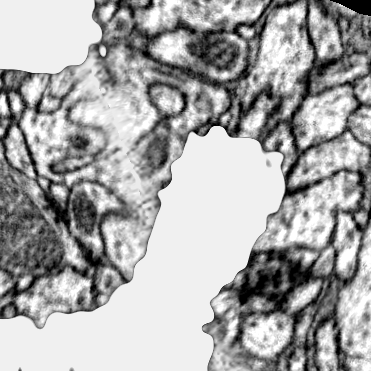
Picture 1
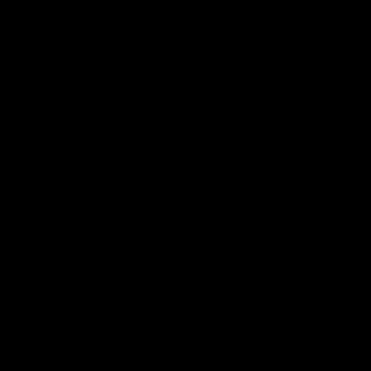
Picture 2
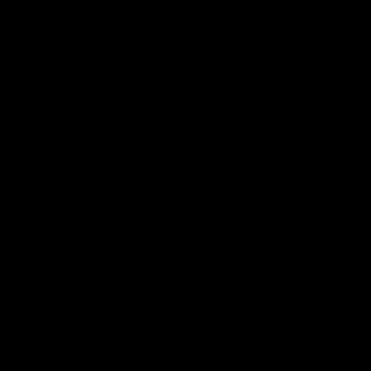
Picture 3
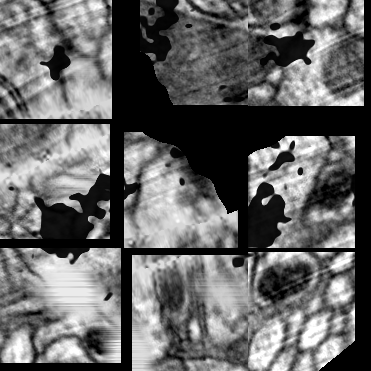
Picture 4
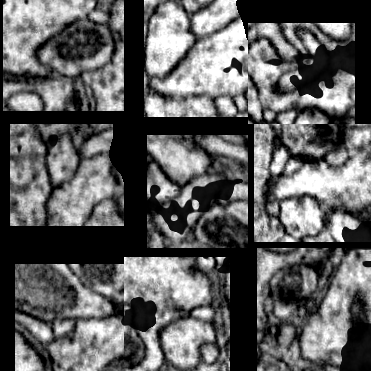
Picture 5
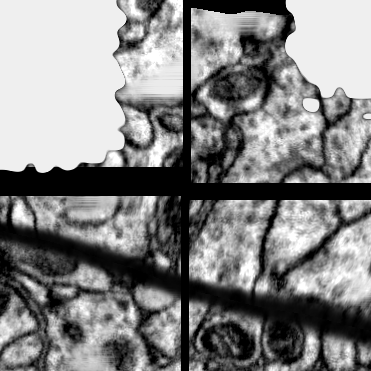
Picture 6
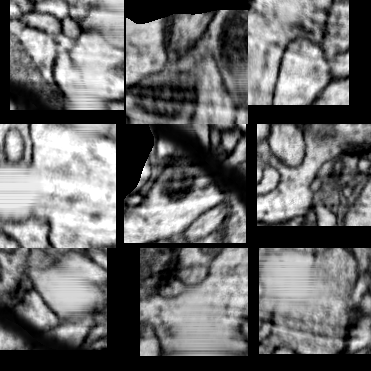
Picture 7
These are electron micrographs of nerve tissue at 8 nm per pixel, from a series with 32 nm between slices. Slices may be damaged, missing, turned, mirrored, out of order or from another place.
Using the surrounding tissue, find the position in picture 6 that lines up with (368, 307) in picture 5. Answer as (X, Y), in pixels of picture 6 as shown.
(251, 228)

